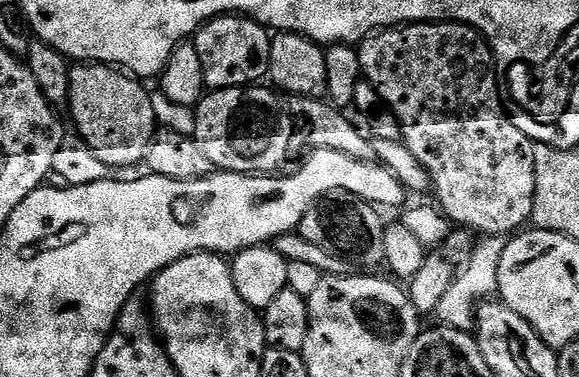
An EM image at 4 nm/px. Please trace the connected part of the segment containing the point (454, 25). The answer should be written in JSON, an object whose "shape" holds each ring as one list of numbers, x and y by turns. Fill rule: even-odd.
{"shape":[[429,21,427,23,409,23,398,27,386,27,378,31,373,31,358,44,360,52,360,70,363,78,378,93,381,103,398,121,400,126,400,139,422,161,426,173,432,182,431,194,436,195,435,202,445,219,451,221,457,228,467,229,469,232,476,233,481,231,481,236,502,235,511,236,519,232,532,218,534,209,534,189,536,188,536,174,534,173,534,149,536,144,514,121,508,116,504,109,504,103,500,99,500,84,496,81,496,68,494,66,494,56,492,48,484,40,484,36,475,27,467,27,464,23,455,21]]}

